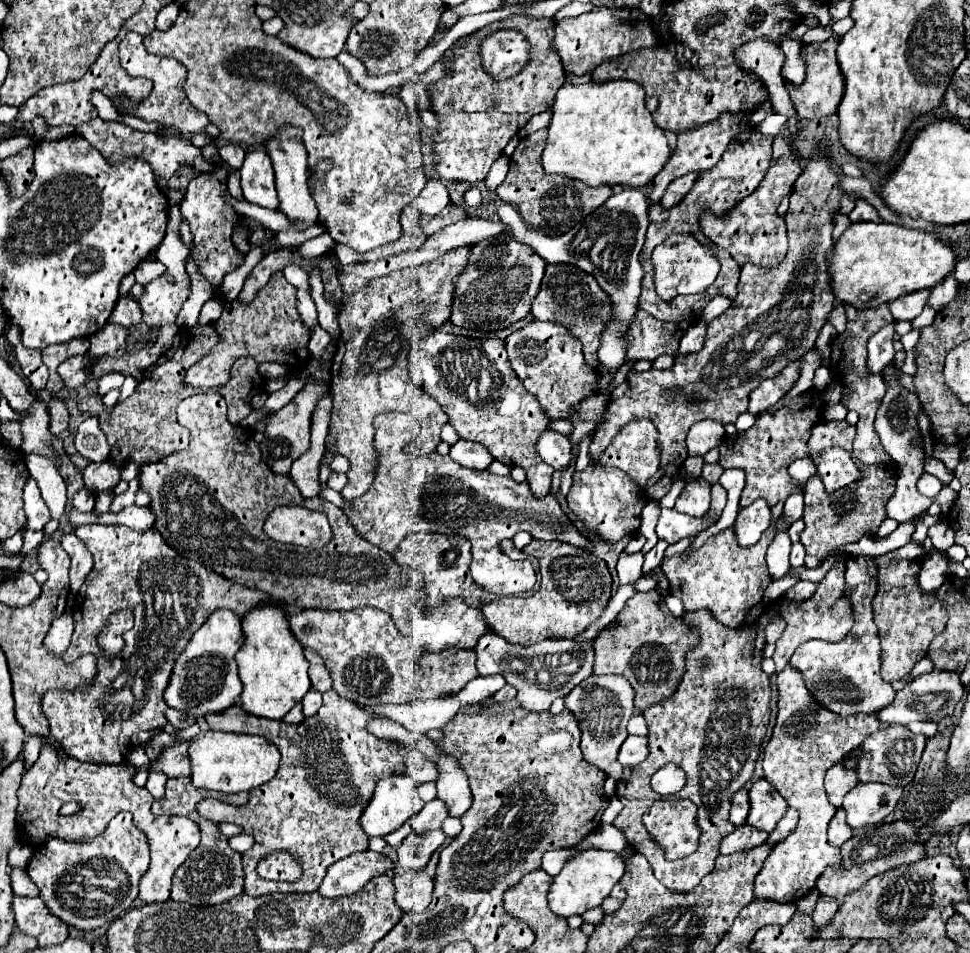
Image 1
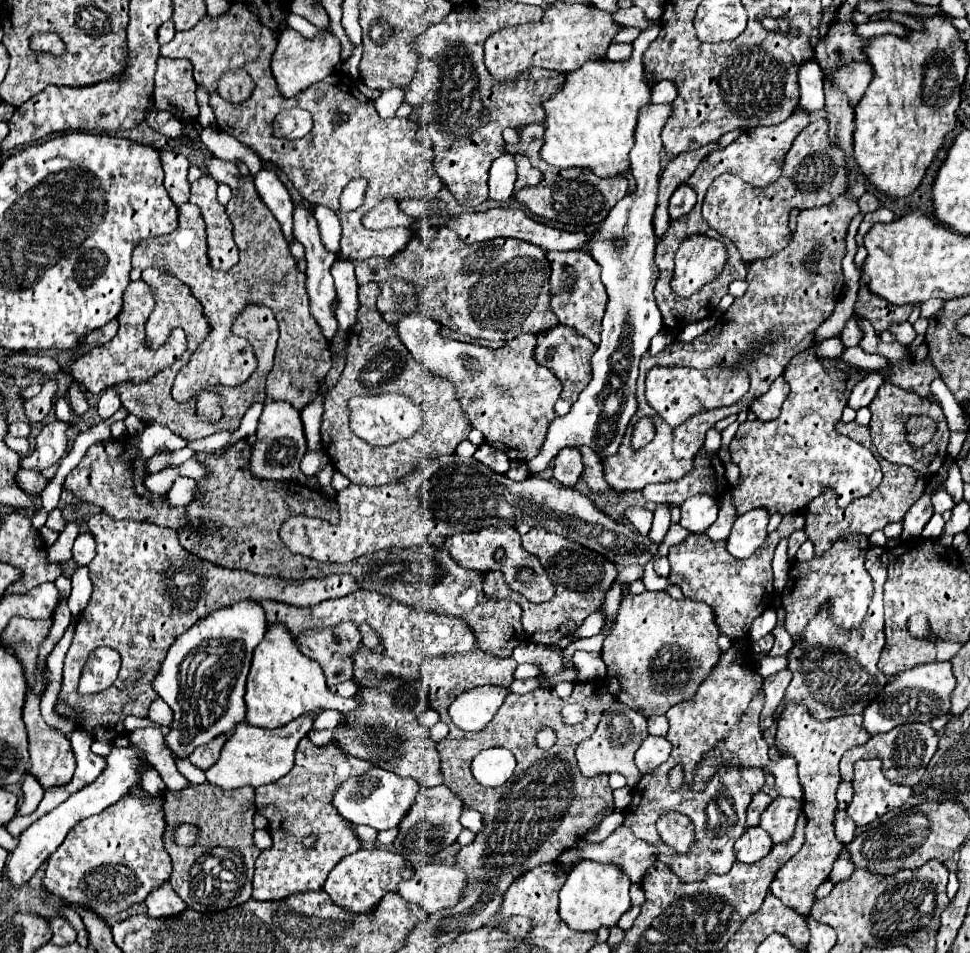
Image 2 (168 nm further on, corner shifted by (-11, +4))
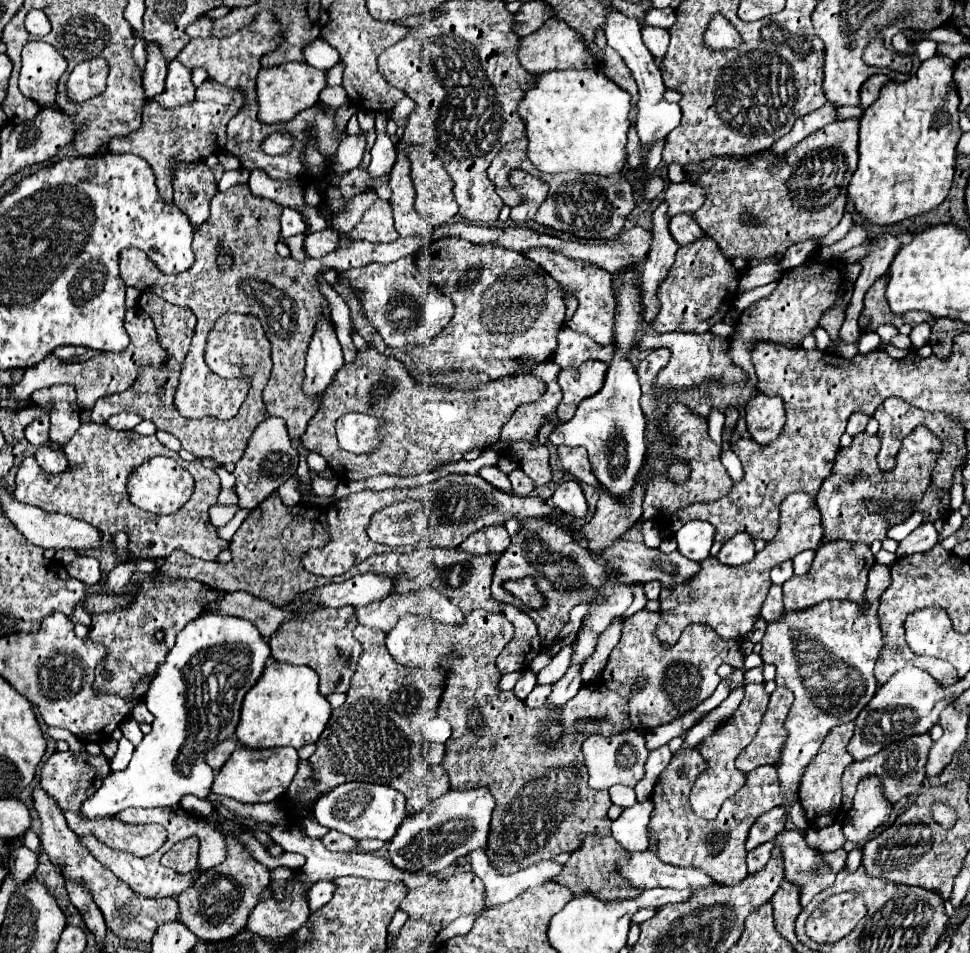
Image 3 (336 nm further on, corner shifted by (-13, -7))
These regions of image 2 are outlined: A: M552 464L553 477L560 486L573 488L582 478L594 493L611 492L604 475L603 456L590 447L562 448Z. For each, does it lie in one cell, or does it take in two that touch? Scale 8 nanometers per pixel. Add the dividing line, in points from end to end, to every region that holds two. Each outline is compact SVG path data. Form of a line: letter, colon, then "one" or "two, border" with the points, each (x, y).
A: two, border (577, 447), (582, 463), (581, 477)

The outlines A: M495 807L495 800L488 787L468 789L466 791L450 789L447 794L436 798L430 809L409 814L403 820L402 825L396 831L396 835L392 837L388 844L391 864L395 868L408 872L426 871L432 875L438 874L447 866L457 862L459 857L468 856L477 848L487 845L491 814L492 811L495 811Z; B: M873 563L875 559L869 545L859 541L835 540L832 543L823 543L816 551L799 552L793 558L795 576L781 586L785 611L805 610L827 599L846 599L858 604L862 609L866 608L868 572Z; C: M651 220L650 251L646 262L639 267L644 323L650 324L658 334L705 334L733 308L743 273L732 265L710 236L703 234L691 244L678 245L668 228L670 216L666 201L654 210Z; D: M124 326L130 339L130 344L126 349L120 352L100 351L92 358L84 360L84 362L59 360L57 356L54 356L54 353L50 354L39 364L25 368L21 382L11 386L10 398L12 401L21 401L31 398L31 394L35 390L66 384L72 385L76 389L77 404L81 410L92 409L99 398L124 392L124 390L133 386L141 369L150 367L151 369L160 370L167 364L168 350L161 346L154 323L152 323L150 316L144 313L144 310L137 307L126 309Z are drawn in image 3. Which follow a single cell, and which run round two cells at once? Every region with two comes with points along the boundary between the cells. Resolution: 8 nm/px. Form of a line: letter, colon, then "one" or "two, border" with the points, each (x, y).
A: one
B: two, border (815, 551), (807, 570), (801, 575), (795, 575)
C: two, border (679, 245), (667, 275), (655, 290), (654, 296), (658, 305), (650, 324)
D: one

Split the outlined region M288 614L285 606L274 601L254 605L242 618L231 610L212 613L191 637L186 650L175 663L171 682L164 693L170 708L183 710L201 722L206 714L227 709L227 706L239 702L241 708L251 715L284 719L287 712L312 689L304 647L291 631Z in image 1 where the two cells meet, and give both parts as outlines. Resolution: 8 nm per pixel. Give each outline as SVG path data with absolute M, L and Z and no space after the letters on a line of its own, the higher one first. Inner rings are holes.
M264 602L251 607L241 618L244 641L235 654L242 692L241 708L251 715L284 719L296 703L312 689L304 647L293 635L287 608L278 602Z
M218 610L209 616L191 637L175 663L171 682L164 693L170 708L183 710L196 720L203 721L206 714L227 709L239 702L242 683L239 680L235 654L244 641L241 618L231 610Z

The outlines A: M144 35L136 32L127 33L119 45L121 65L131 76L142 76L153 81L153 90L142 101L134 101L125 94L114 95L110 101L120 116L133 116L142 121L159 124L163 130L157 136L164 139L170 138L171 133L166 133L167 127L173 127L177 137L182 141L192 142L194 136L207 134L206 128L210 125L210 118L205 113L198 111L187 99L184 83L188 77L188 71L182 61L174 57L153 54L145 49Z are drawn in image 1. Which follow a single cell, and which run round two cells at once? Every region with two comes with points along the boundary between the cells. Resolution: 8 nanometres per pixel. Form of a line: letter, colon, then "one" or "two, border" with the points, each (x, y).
A: one

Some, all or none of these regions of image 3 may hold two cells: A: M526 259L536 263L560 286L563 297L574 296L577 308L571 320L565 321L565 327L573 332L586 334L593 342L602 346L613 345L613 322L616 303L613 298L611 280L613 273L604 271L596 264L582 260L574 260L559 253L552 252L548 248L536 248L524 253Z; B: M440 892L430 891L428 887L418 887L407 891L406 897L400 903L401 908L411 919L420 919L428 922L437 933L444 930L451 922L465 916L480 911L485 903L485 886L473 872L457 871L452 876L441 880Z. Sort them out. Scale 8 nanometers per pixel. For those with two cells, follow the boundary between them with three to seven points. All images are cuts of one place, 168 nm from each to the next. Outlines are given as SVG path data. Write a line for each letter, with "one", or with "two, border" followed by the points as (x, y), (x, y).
A: one
B: one

